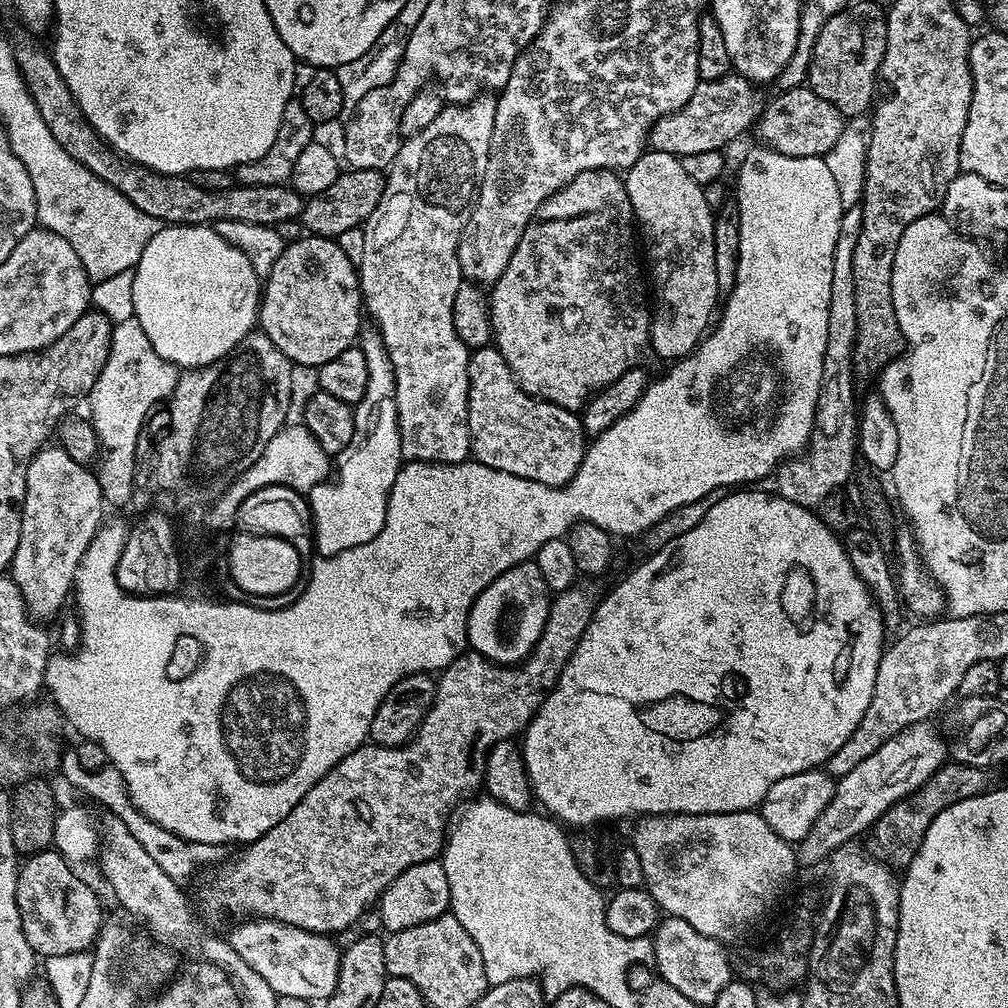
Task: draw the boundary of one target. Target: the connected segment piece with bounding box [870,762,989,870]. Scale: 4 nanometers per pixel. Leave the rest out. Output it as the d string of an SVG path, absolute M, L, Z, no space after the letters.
M955 762L945 763L939 770L926 781L911 797L888 808L876 819L870 829L875 855L883 860L893 870L903 870L910 866L914 854L918 854L918 846L922 846L922 838L926 838L926 830L930 830L930 822L959 800L971 796L978 796L989 787L985 769L972 768Z

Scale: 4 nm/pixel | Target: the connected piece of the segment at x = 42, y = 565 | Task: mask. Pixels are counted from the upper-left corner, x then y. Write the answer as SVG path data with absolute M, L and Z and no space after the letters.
M45 446L30 462L26 474L26 498L20 541L10 565L10 574L22 590L22 598L28 603L28 611L37 621L48 622L60 612L64 603L69 603L76 583L76 571L82 558L102 527L106 501L98 483L98 476L91 467L74 462L63 446Z

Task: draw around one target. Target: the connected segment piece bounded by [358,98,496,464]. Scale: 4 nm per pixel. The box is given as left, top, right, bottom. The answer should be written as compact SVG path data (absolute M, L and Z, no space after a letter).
M477 98L468 104L459 106L445 106L422 130L414 136L407 137L401 143L395 160L392 161L386 172L386 183L384 193L374 206L374 214L364 221L364 249L362 250L362 262L358 265L360 274L360 294L363 307L372 315L371 323L377 332L380 333L382 342L390 354L390 362L394 370L396 379L396 405L398 406L398 418L400 422L400 433L402 434L402 454L404 460L411 462L414 460L427 460L430 464L460 464L469 459L472 451L472 439L468 429L468 357L470 350L458 338L454 330L454 294L458 294L458 286L462 283L462 273L458 262L458 246L464 233L464 228L468 225L468 219L476 203L476 197L480 195L480 184L484 181L486 166L488 165L488 155L490 154L490 142L494 134L494 114L496 113L496 100L484 100Z

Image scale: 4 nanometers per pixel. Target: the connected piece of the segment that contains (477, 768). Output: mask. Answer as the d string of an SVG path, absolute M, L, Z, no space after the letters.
M573 586L565 592L559 593L553 599L551 608L548 609L546 626L544 633L536 649L529 654L528 659L515 666L501 666L485 660L474 651L462 654L449 668L443 669L436 680L436 697L432 703L432 708L426 714L426 718L420 723L420 730L406 744L394 748L383 746L361 746L355 752L351 752L344 760L335 764L328 773L317 782L311 790L299 800L290 810L286 818L282 818L269 830L262 838L252 841L243 849L244 852L237 860L229 859L221 863L215 869L216 877L209 884L204 884L200 888L200 904L208 912L233 912L236 918L252 917L262 920L277 920L283 924L289 924L295 928L301 928L307 932L318 932L321 934L336 934L332 932L344 932L351 924L356 924L364 916L364 911L368 907L375 905L383 895L384 891L403 874L408 867L418 863L426 863L428 860L435 860L441 855L446 839L446 829L450 824L450 817L453 815L452 807L456 803L459 805L465 798L471 797L476 787L480 788L484 784L484 768L487 766L488 752L496 743L503 740L512 740L519 737L524 729L528 727L536 717L536 712L544 705L544 699L549 692L557 687L560 676L564 673L564 667L574 654L582 634L587 630L588 624L592 621L594 611L594 600L591 600L584 592L579 592L579 587Z

